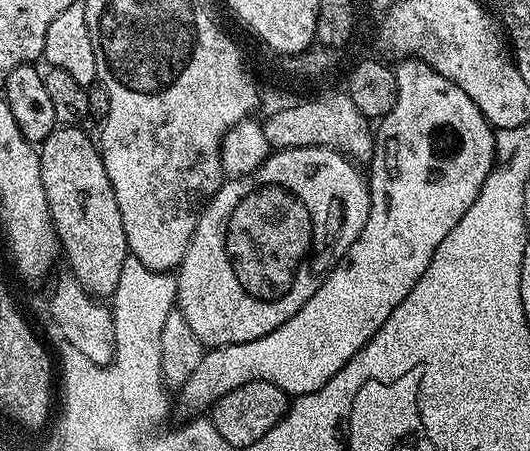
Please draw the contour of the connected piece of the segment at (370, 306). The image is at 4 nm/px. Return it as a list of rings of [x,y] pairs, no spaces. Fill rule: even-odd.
[[[402,59],[394,69],[396,87],[395,103],[391,110],[377,122],[374,156],[368,162],[368,180],[370,183],[370,214],[364,231],[348,247],[348,251],[338,264],[326,274],[320,283],[316,295],[296,311],[276,331],[264,335],[255,341],[226,345],[223,349],[207,348],[200,363],[194,368],[188,381],[180,388],[182,409],[186,415],[202,415],[213,410],[214,404],[228,391],[244,387],[253,381],[267,381],[280,387],[288,395],[301,395],[320,391],[348,359],[356,356],[360,350],[384,327],[388,315],[404,303],[408,291],[416,287],[420,275],[432,263],[436,247],[444,243],[444,235],[464,219],[464,211],[476,203],[484,179],[488,179],[494,166],[494,135],[485,115],[444,75],[437,73],[427,61]]]

